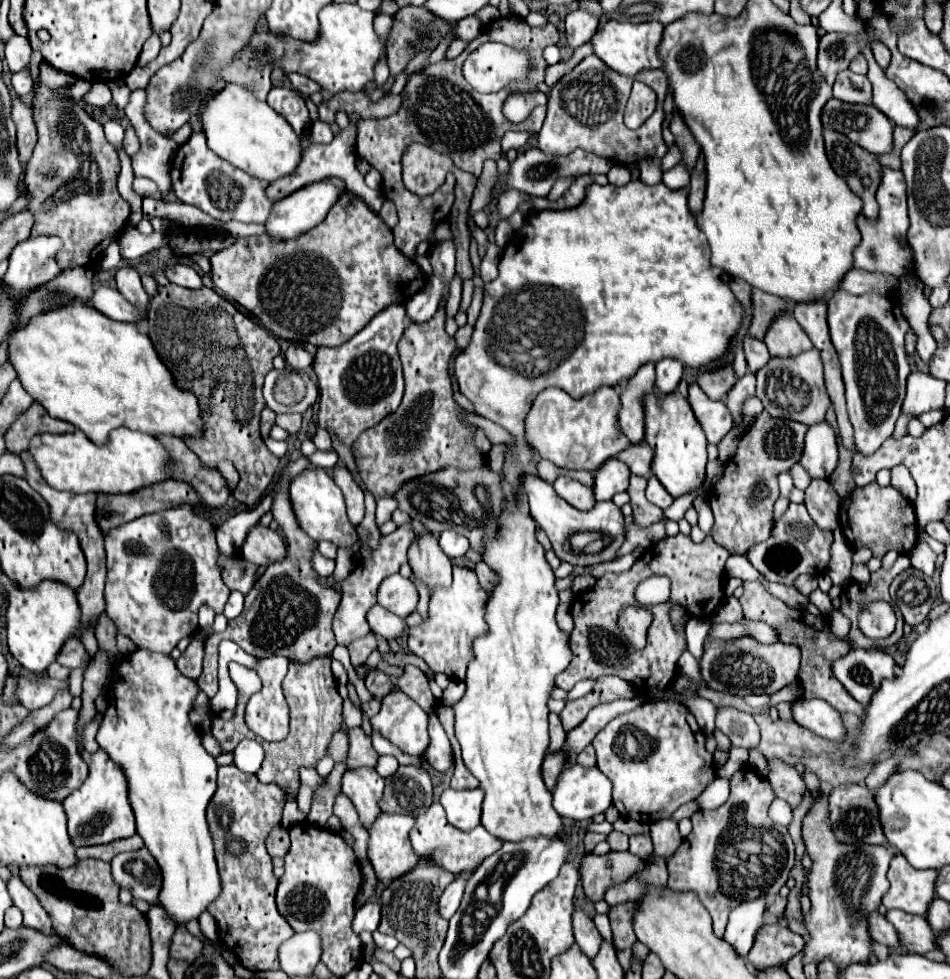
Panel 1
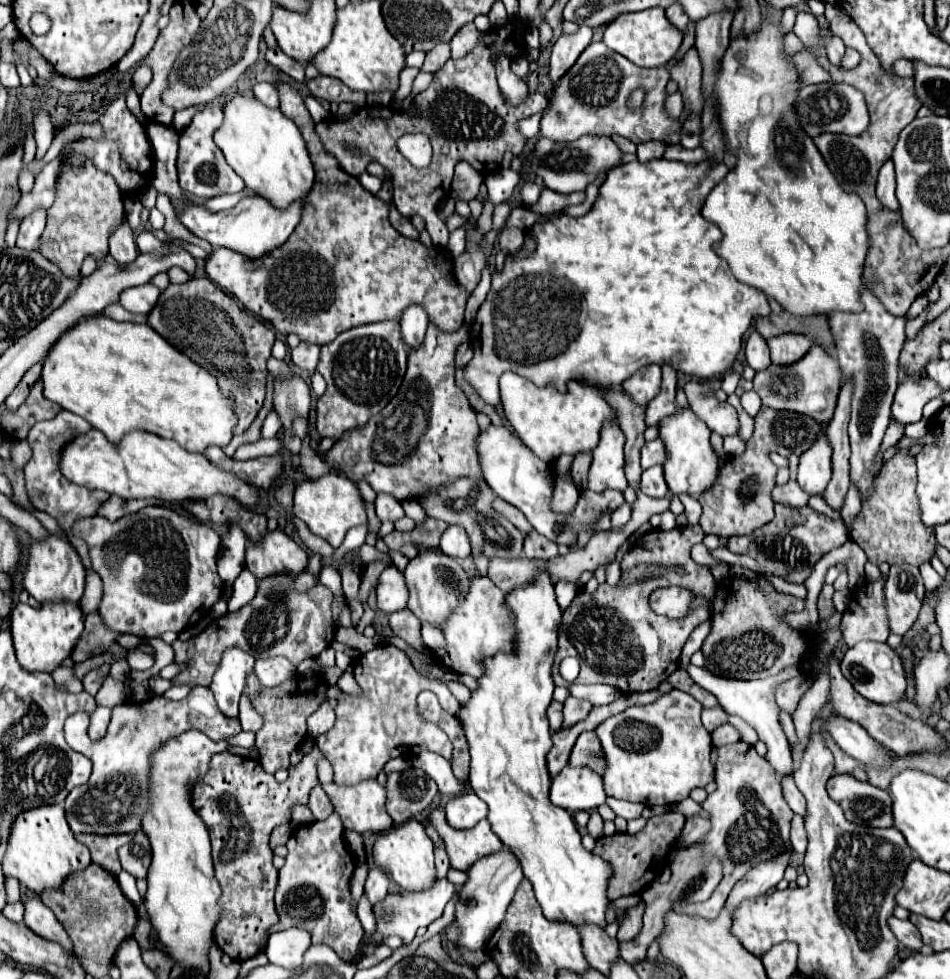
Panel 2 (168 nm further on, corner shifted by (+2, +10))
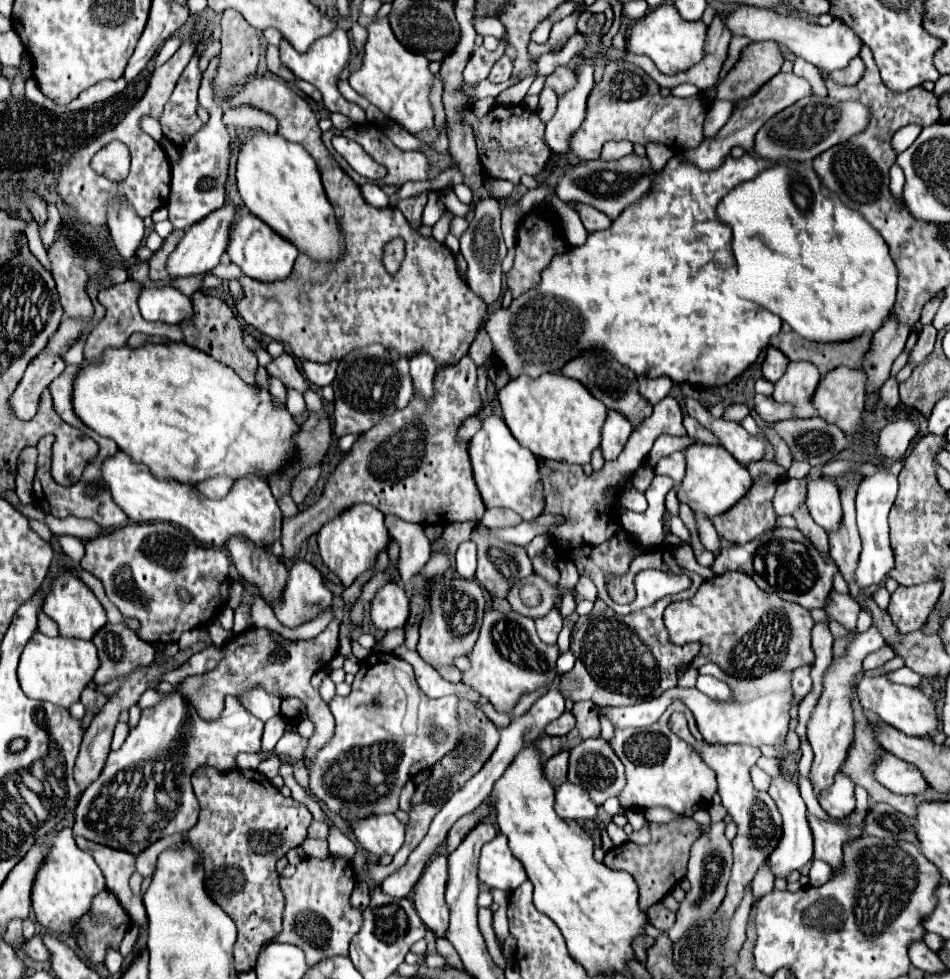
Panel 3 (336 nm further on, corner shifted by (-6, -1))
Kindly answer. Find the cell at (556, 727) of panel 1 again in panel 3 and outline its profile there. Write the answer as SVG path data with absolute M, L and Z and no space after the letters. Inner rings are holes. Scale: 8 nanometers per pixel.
M564 712L560 718L556 718L552 724L546 726L546 734L548 736L566 736L576 724L576 718L570 714L570 712Z

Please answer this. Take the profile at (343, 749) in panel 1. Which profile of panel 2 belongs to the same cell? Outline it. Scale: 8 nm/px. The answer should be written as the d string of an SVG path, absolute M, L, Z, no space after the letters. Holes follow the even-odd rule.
M314 747L314 753L304 755L304 759L298 765L292 765L288 771L288 779L284 783L278 783L274 775L266 773L262 767L258 767L258 761L248 757L230 755L228 751L218 753L212 757L210 771L200 777L200 781L194 787L194 809L206 823L212 839L212 857L214 857L214 871L216 879L222 887L222 913L218 919L218 925L214 929L214 941L218 947L234 961L242 963L260 951L264 951L268 941L268 931L272 925L278 923L278 913L274 907L274 887L278 881L278 871L272 865L272 849L268 847L268 839L274 827L290 821L290 809L296 803L306 803L308 793L312 787L318 785L318 759L322 759L324 753L320 753L318 747Z

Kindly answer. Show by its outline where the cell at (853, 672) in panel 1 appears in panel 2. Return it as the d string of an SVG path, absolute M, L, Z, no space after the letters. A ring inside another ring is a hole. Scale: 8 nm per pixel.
M860 641L858 645L850 647L842 659L842 673L852 683L852 687L866 699L882 705L898 703L906 695L906 673L902 667L900 657L892 647L886 643L874 643L874 641Z

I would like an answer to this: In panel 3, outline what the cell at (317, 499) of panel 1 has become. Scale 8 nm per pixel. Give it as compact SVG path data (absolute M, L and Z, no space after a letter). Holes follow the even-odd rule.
M356 504L350 510L342 512L338 518L334 518L330 524L322 526L318 532L318 548L324 564L340 578L340 582L348 588L362 572L370 570L378 554L384 552L390 544L390 534L384 526L384 514L376 510L370 504Z

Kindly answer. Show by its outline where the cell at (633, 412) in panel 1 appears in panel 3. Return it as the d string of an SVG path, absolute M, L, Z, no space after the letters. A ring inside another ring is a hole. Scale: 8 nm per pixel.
M640 376L638 382L640 382L642 396L650 404L658 404L662 398L666 398L668 392L670 392L670 388L672 388L672 384L674 384L668 376L658 376L654 380L646 380L646 376Z

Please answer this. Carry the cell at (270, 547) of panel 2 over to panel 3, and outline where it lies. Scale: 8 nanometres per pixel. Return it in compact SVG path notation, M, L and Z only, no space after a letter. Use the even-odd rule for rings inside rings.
M294 560L288 572L288 584L282 602L274 604L276 618L286 628L296 628L316 618L322 610L332 606L332 592L322 584L322 574L304 560Z

